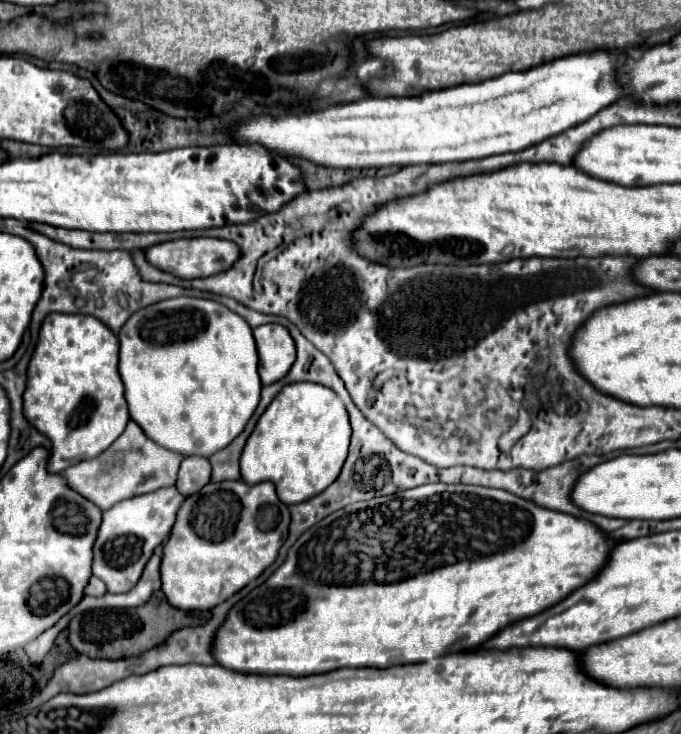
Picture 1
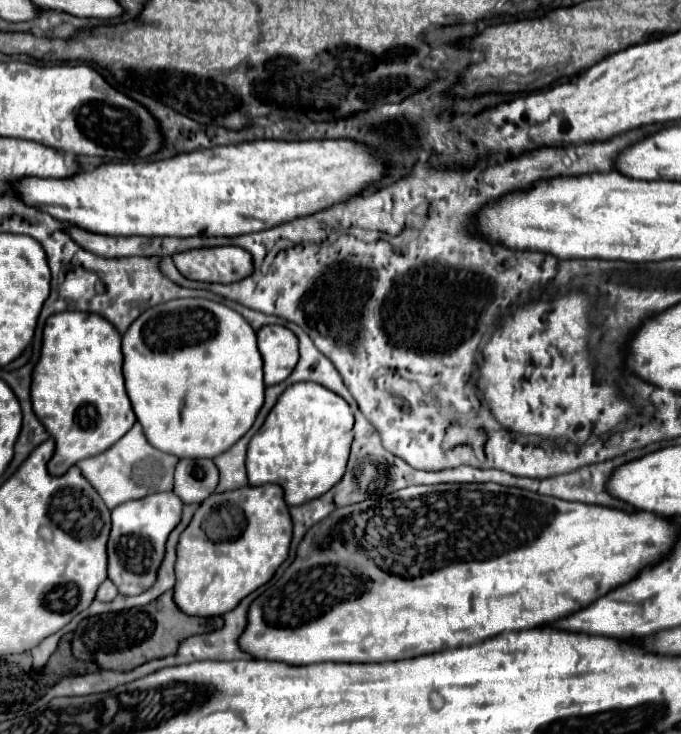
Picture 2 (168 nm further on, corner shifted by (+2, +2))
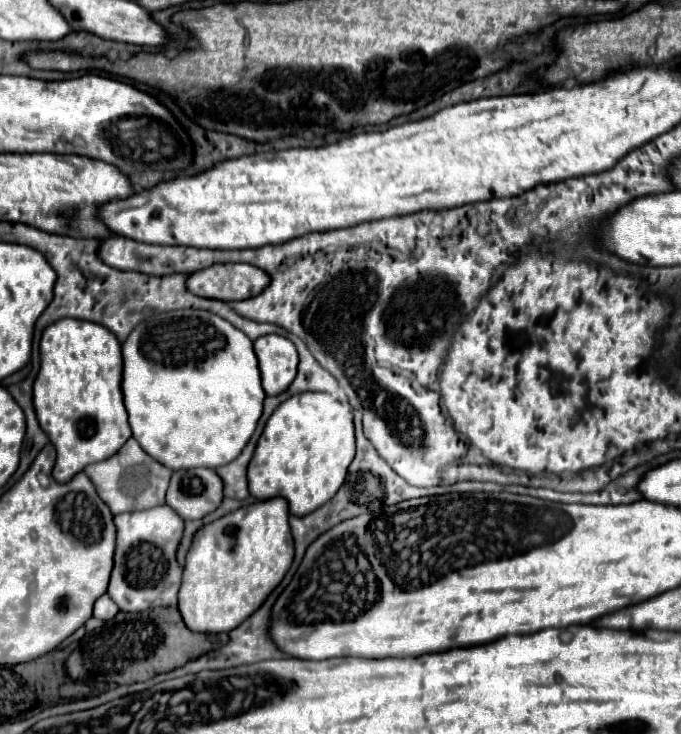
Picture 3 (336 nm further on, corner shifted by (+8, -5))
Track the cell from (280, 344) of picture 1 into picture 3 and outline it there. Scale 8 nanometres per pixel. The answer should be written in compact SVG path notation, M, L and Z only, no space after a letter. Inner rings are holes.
M269 334L255 340L255 354L259 360L263 390L267 392L267 396L285 392L297 374L299 356L295 344L285 336Z

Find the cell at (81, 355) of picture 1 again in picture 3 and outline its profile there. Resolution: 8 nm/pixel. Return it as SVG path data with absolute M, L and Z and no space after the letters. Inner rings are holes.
M63 318L45 328L41 336L41 370L33 384L33 404L37 410L39 426L47 432L57 450L57 462L53 468L53 478L57 482L65 484L75 474L83 472L85 466L113 456L131 438L131 426L127 422L127 410L121 392L121 374L121 344L105 326Z

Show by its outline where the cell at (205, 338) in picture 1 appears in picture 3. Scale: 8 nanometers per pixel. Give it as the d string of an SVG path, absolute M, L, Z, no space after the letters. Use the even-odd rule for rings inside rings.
M177 310L177 312L165 312L165 314L155 314L153 318L147 318L141 322L125 340L123 344L123 396L125 396L125 406L129 412L129 424L133 430L133 438L139 442L141 448L147 450L157 462L171 470L189 470L189 468L219 468L223 464L229 464L235 460L249 438L253 436L257 428L257 420L263 414L263 400L265 392L259 388L259 364L257 356L253 352L253 342L233 324L227 320L219 318L217 314L211 314L207 310Z

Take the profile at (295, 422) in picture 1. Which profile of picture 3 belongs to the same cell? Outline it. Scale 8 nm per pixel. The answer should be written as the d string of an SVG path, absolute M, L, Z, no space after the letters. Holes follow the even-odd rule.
M301 392L285 400L269 418L249 462L247 478L249 478L249 492L255 498L267 500L281 496L289 502L289 510L295 516L305 516L325 502L329 502L337 490L341 488L347 468L355 456L355 428L353 428L353 414L347 406L333 400L323 392Z

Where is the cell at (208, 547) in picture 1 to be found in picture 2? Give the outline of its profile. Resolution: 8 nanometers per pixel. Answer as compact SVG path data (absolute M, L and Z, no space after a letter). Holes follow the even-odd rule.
M279 485L241 487L235 491L211 493L195 511L191 523L181 533L177 543L175 561L175 603L187 615L215 617L231 611L243 597L267 583L277 567L287 559L291 543L291 517L289 507L283 501L283 489Z

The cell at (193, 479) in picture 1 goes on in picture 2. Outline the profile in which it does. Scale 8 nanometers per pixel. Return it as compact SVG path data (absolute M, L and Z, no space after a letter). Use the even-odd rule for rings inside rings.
M181 459L175 467L173 493L183 503L201 503L219 481L217 467L211 459Z

